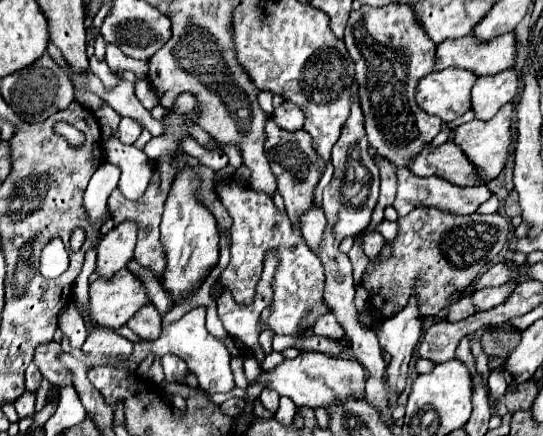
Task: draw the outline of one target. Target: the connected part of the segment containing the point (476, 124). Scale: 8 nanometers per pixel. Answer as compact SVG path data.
M507 102L501 106L501 110L491 120L471 120L467 124L461 124L455 132L455 144L463 148L467 158L479 168L481 178L497 178L499 172L505 168L511 144L513 144L513 114L515 114L515 102Z

